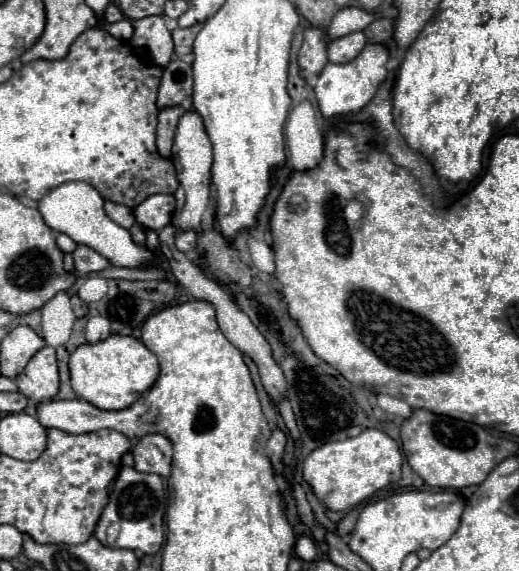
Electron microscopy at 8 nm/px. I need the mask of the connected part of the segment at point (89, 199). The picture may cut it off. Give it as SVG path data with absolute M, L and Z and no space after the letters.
M68 181L62 183L60 187L52 189L48 195L44 195L38 201L38 211L44 217L44 223L60 233L68 233L68 237L76 239L78 245L88 245L90 249L98 251L104 255L112 265L116 267L142 267L156 259L156 255L146 249L146 245L136 245L130 237L130 231L114 223L106 213L104 213L104 199L98 195L98 191L84 183L84 181Z

